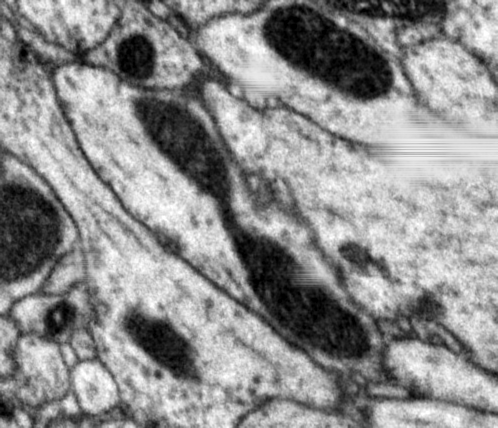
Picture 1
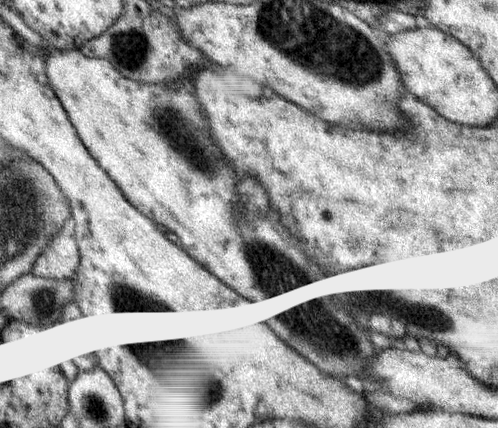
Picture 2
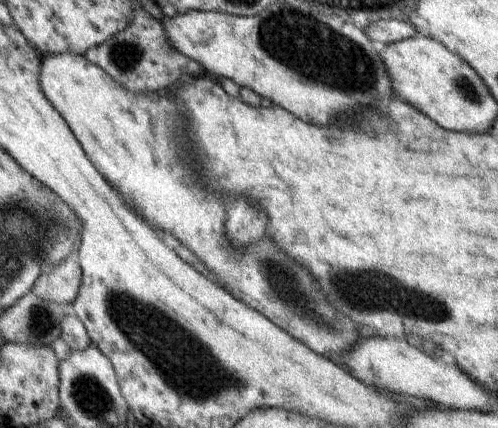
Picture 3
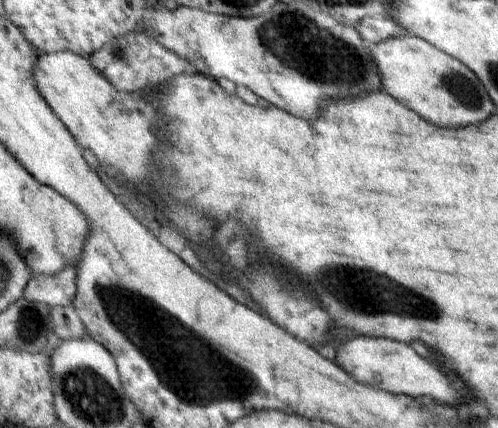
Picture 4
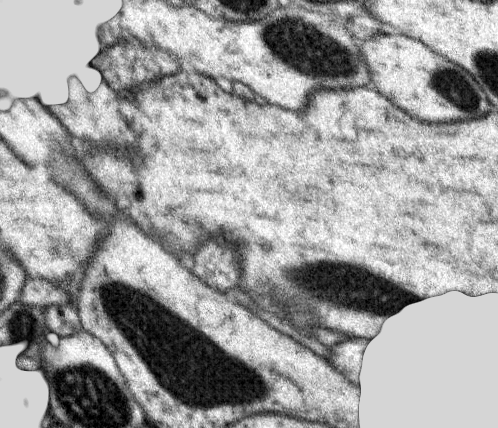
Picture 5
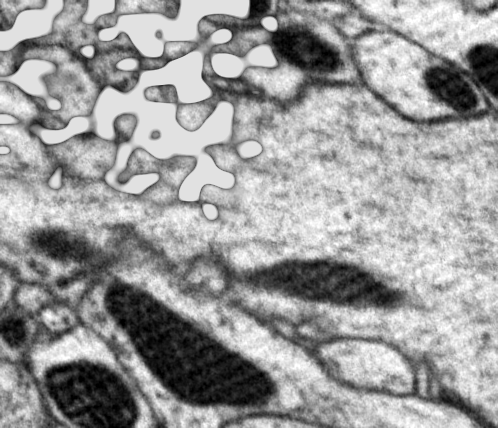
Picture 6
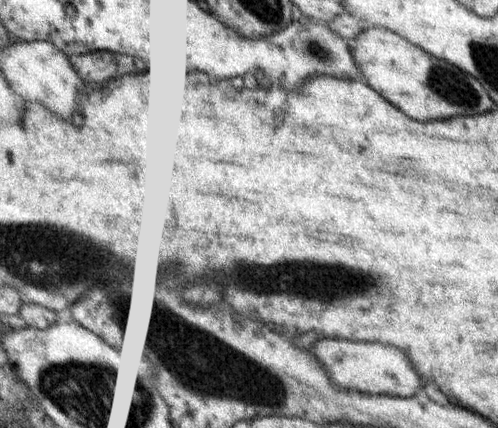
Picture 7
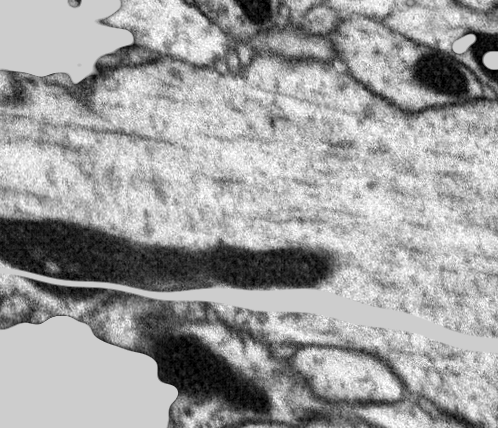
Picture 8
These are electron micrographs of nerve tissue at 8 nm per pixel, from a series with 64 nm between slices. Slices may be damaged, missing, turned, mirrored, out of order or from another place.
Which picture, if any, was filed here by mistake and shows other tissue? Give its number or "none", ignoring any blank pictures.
none

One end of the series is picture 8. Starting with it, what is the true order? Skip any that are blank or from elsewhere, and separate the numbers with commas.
8, 7, 6, 5, 4, 3, 2, 1

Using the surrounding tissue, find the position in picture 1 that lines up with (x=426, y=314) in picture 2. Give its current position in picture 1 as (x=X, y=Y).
(x=423, y=301)

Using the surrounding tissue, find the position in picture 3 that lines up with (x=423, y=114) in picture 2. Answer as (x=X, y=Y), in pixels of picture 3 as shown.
(x=425, y=124)

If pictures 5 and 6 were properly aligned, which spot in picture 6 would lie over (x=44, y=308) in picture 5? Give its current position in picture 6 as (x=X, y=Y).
(x=44, y=308)

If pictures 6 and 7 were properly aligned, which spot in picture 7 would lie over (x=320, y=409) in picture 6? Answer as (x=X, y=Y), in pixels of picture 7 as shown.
(x=331, y=410)

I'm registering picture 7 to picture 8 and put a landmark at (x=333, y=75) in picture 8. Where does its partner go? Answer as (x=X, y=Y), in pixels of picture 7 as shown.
(x=341, y=82)

